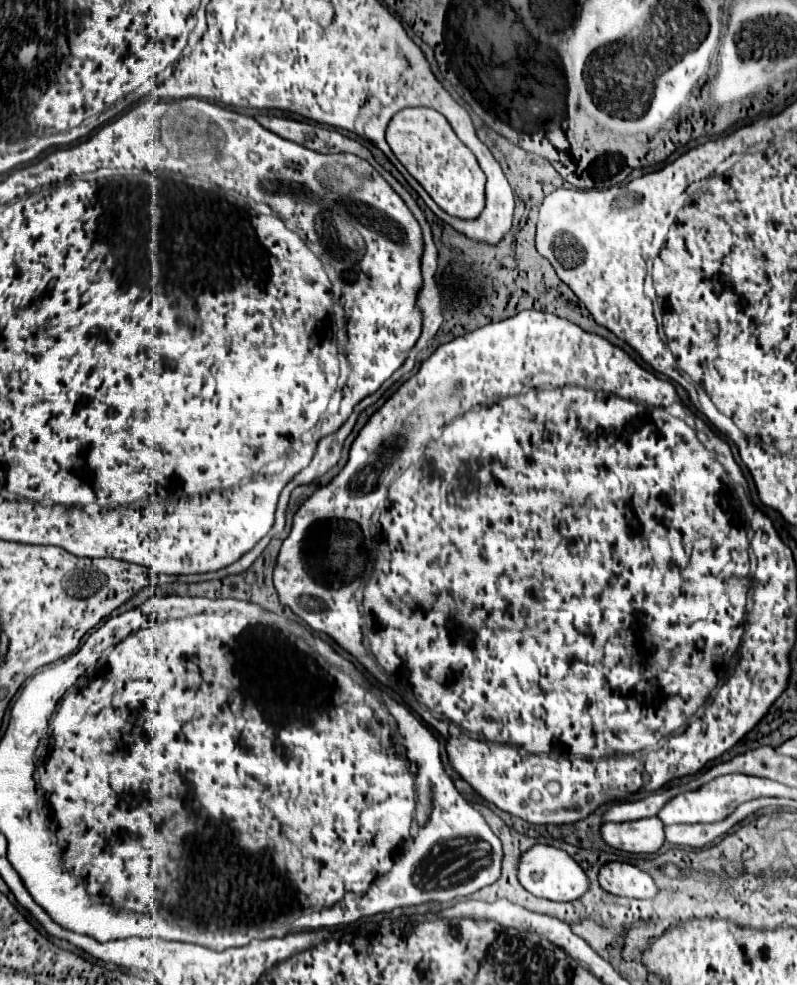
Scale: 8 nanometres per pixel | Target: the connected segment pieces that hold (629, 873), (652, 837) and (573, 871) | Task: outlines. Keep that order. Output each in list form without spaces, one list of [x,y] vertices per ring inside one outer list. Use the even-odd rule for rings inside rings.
[[[606,862],[598,872],[600,886],[614,894],[626,898],[652,898],[658,888],[648,872],[642,872],[628,862]]]
[[[642,818],[630,824],[604,824],[602,838],[616,850],[654,854],[664,846],[664,824],[658,818]]]
[[[534,844],[530,850],[526,850],[518,860],[518,880],[520,884],[534,896],[556,900],[556,902],[568,902],[580,898],[588,888],[588,878],[584,870],[580,870],[578,862],[574,862],[564,850],[548,846],[548,844]]]

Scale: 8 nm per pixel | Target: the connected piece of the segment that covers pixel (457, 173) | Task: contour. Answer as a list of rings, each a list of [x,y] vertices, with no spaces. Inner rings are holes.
[[[432,108],[400,110],[388,124],[386,140],[402,166],[448,214],[458,218],[476,218],[482,212],[486,176],[480,170],[476,156],[460,142],[440,112]]]

